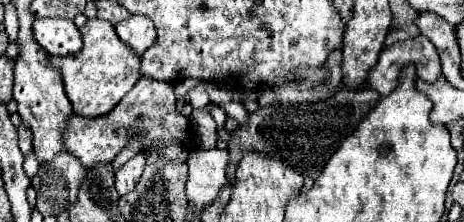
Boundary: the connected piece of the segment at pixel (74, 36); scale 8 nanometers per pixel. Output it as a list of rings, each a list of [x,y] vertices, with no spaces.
[[[36,19],[32,25],[36,41],[50,55],[72,55],[82,49],[82,37],[74,21]]]

